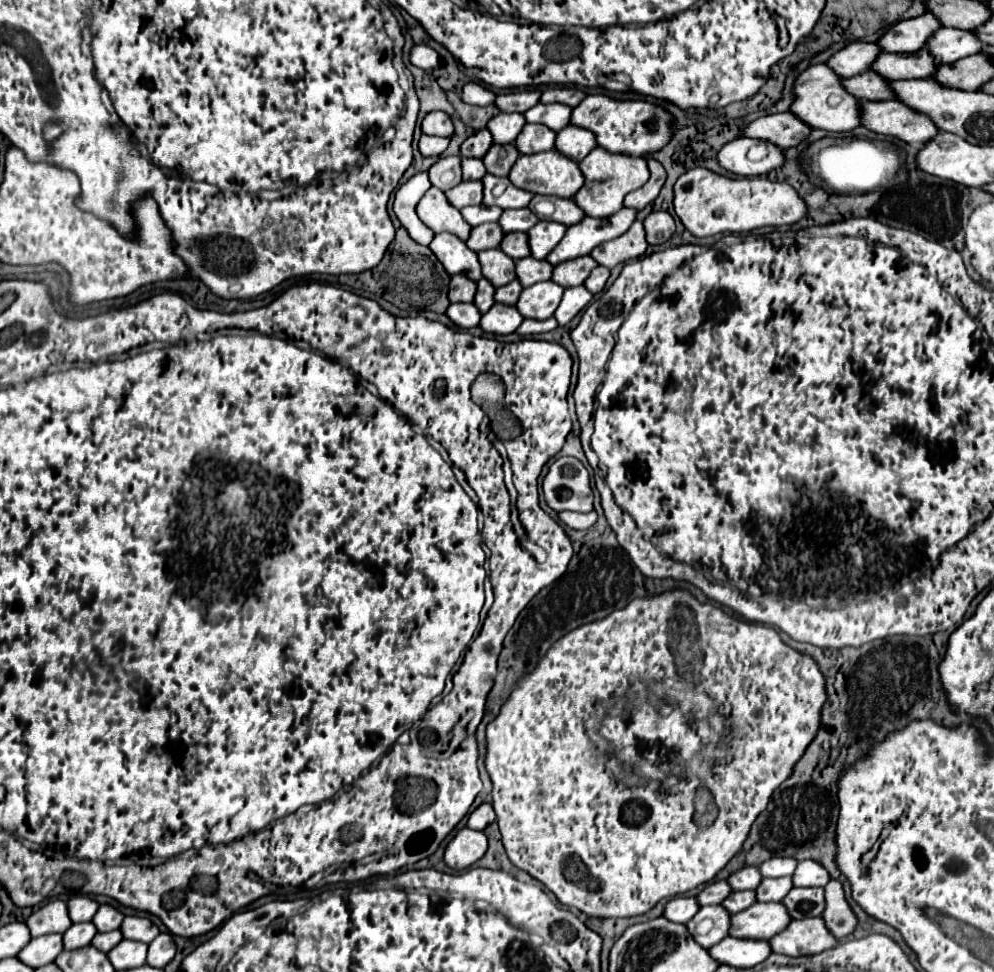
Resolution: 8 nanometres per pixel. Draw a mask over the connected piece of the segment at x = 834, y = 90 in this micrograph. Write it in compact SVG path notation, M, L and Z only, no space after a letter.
M825 64L809 66L807 70L803 70L795 78L793 94L795 100L789 112L799 116L813 130L819 128L827 132L849 132L859 126L859 102L849 92L845 92L845 88L841 86L841 78L835 76L835 72L831 72L831 68L827 68Z

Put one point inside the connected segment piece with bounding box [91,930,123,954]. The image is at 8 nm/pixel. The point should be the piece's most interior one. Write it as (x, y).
(104, 942)

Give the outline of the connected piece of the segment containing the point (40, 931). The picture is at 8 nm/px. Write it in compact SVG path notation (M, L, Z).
M49 900L39 910L35 910L27 918L25 924L31 930L31 936L37 938L37 936L43 936L43 934L53 934L53 932L63 934L73 922L71 922L71 918L67 914L65 902L61 902L61 900Z

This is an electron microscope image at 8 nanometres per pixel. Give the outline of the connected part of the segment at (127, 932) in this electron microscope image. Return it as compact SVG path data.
M127 916L119 926L119 930L127 940L145 942L145 944L149 944L159 934L157 926L149 918L141 918L141 916Z

